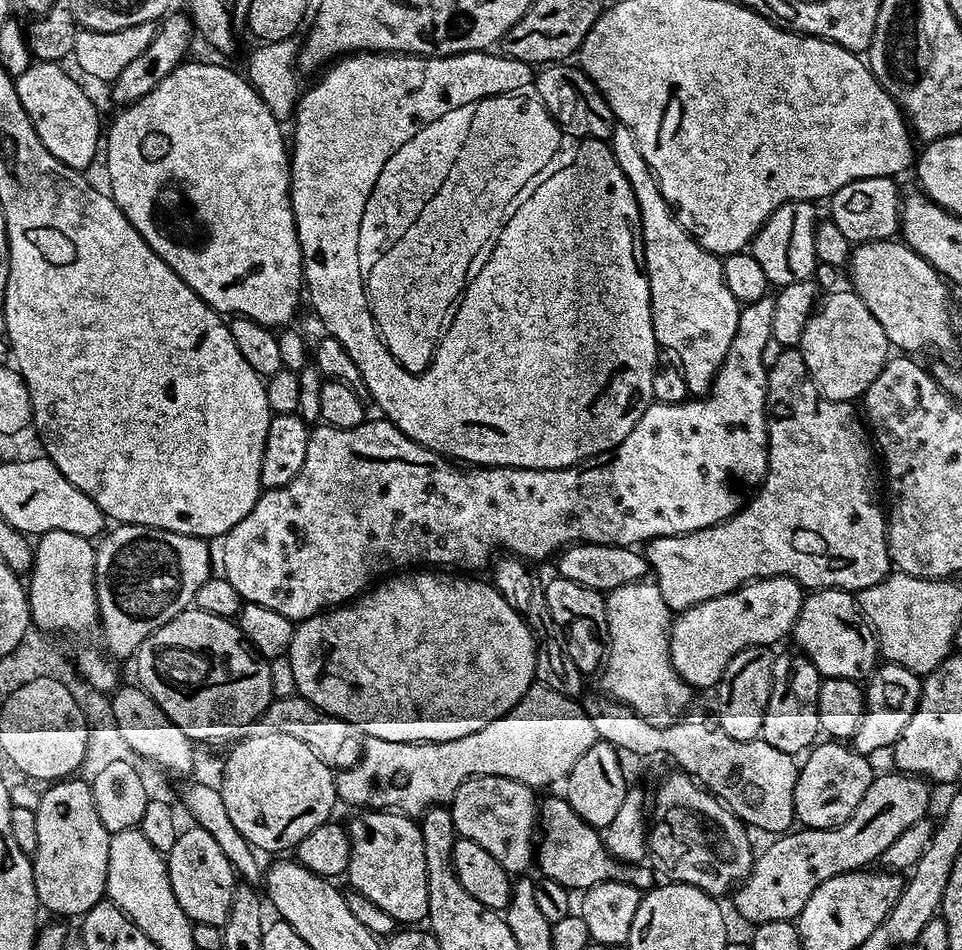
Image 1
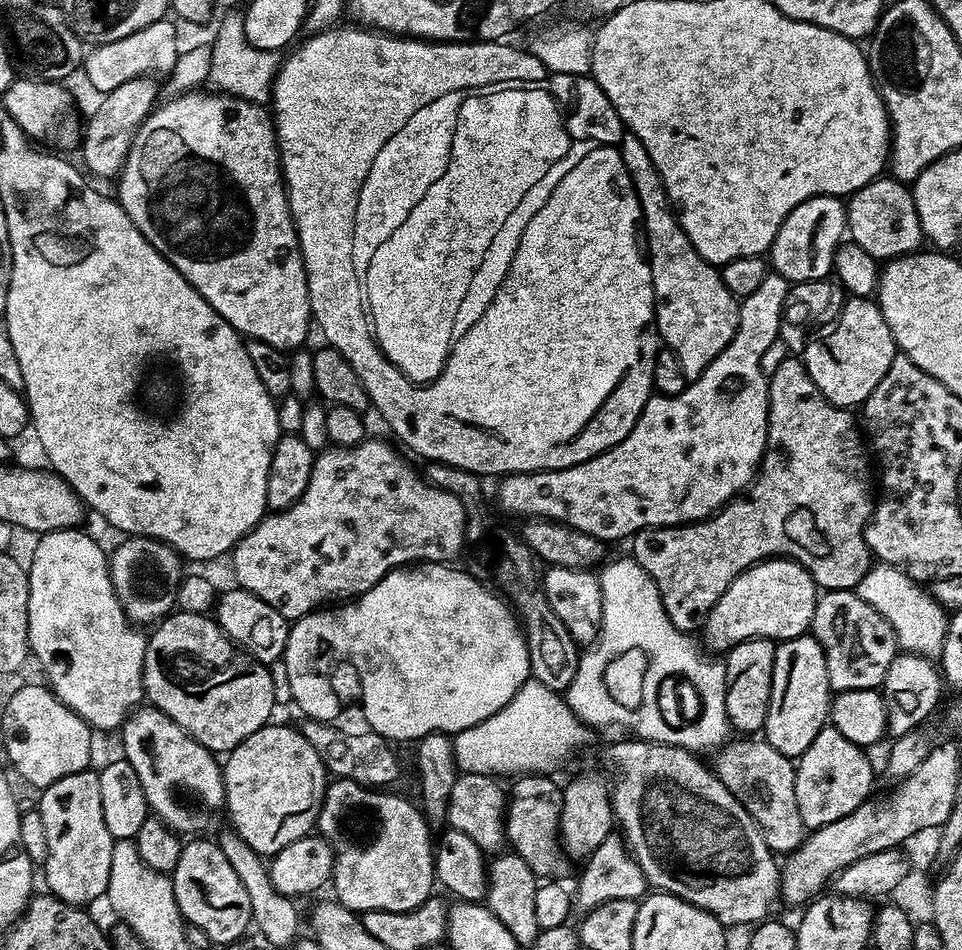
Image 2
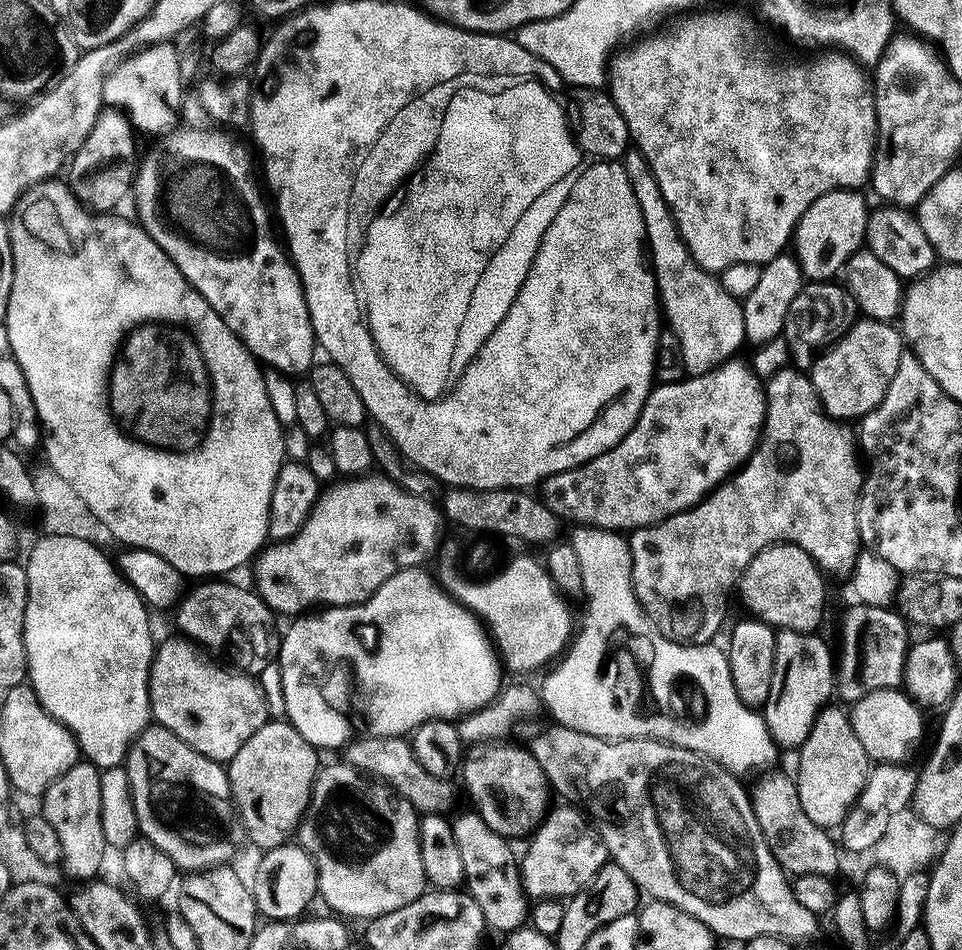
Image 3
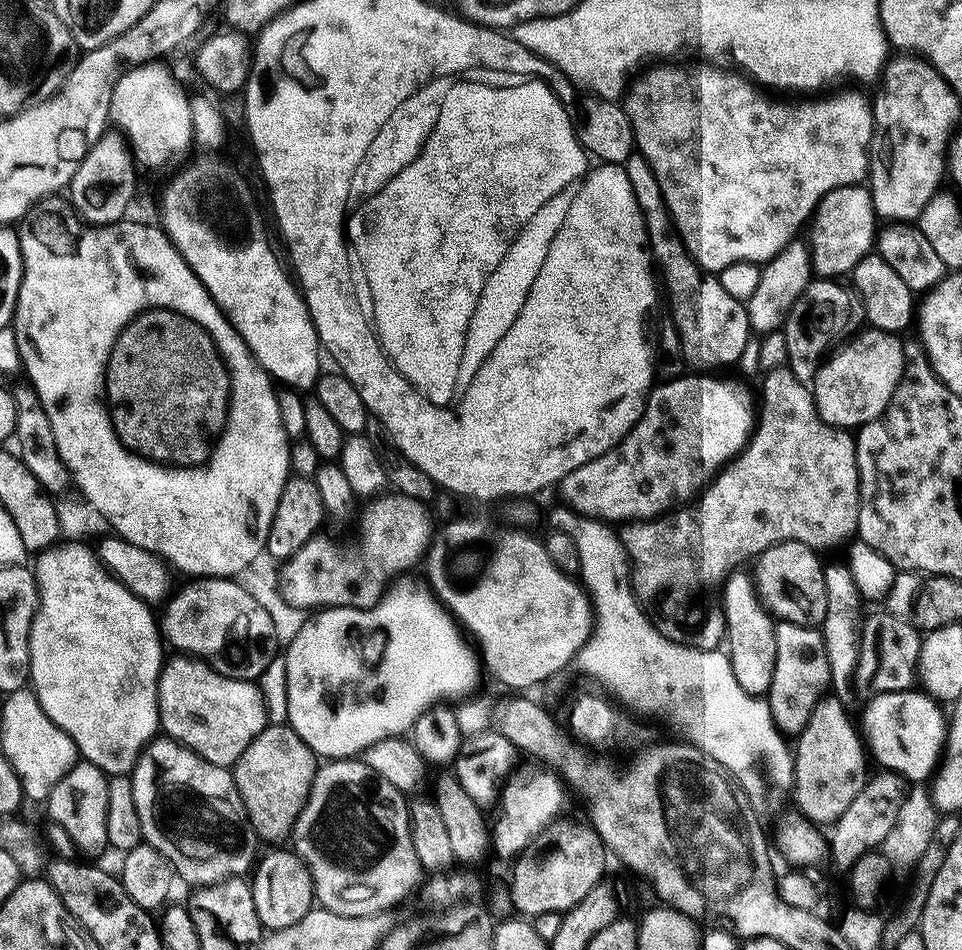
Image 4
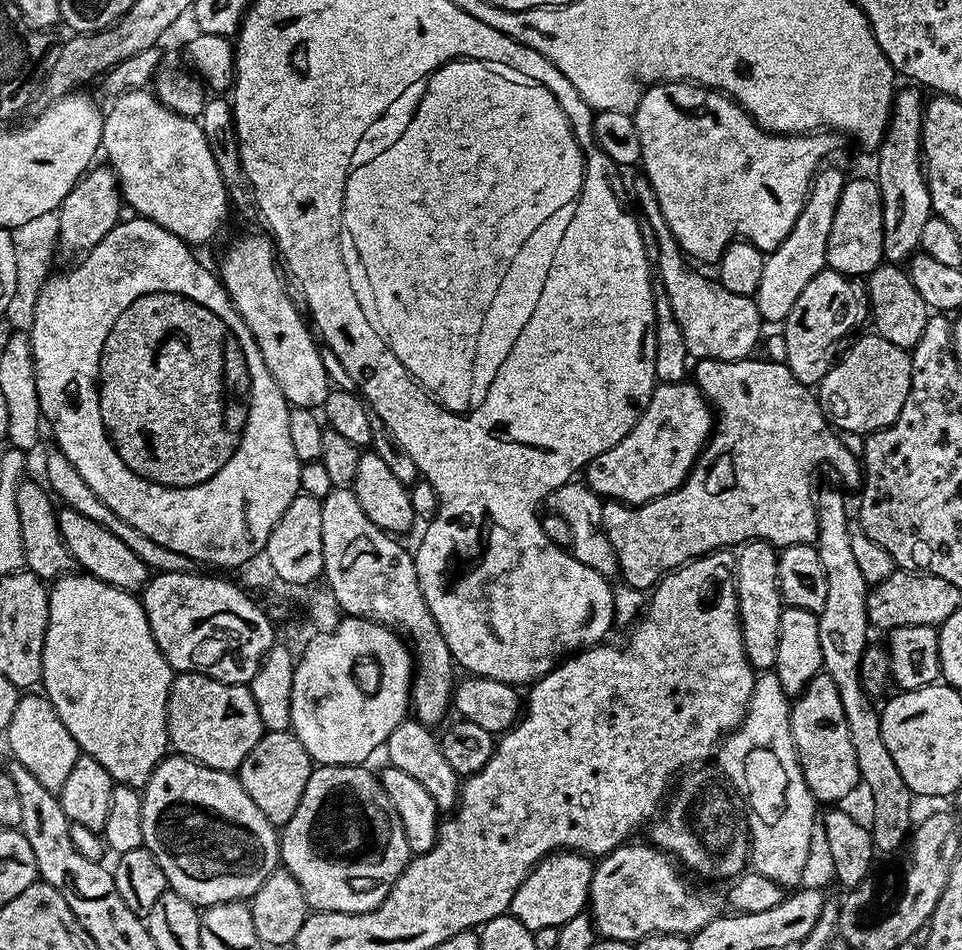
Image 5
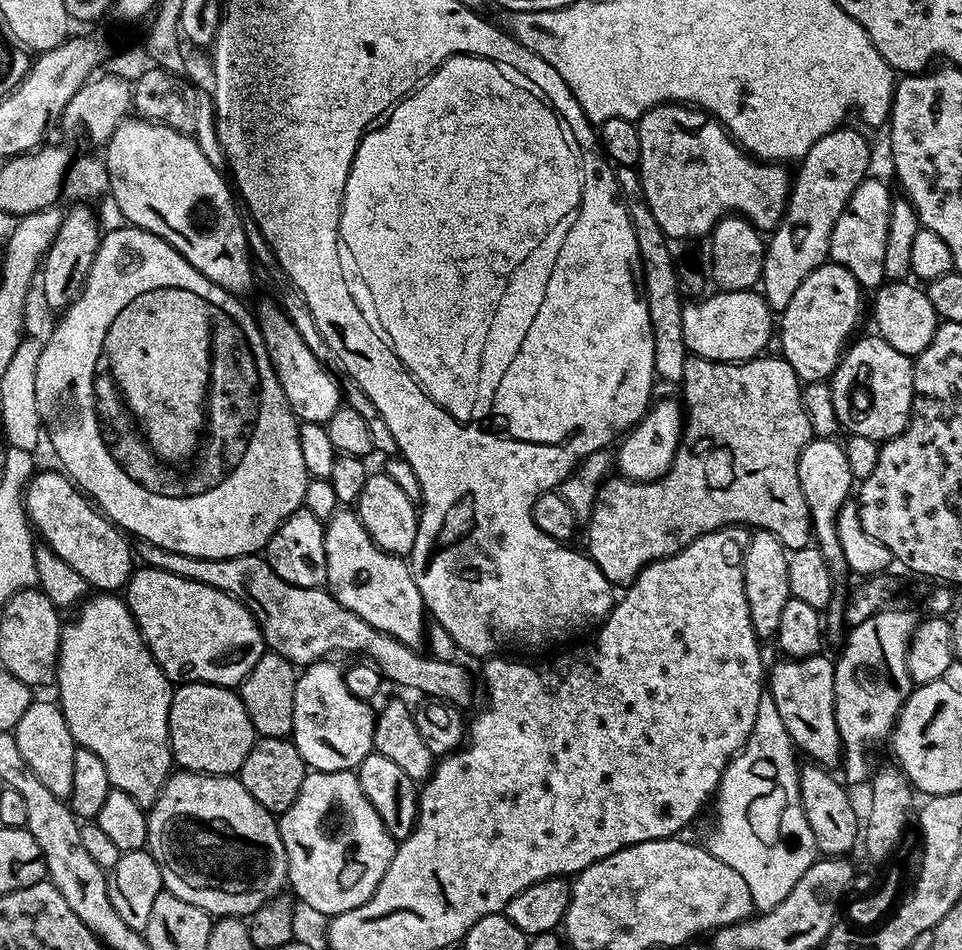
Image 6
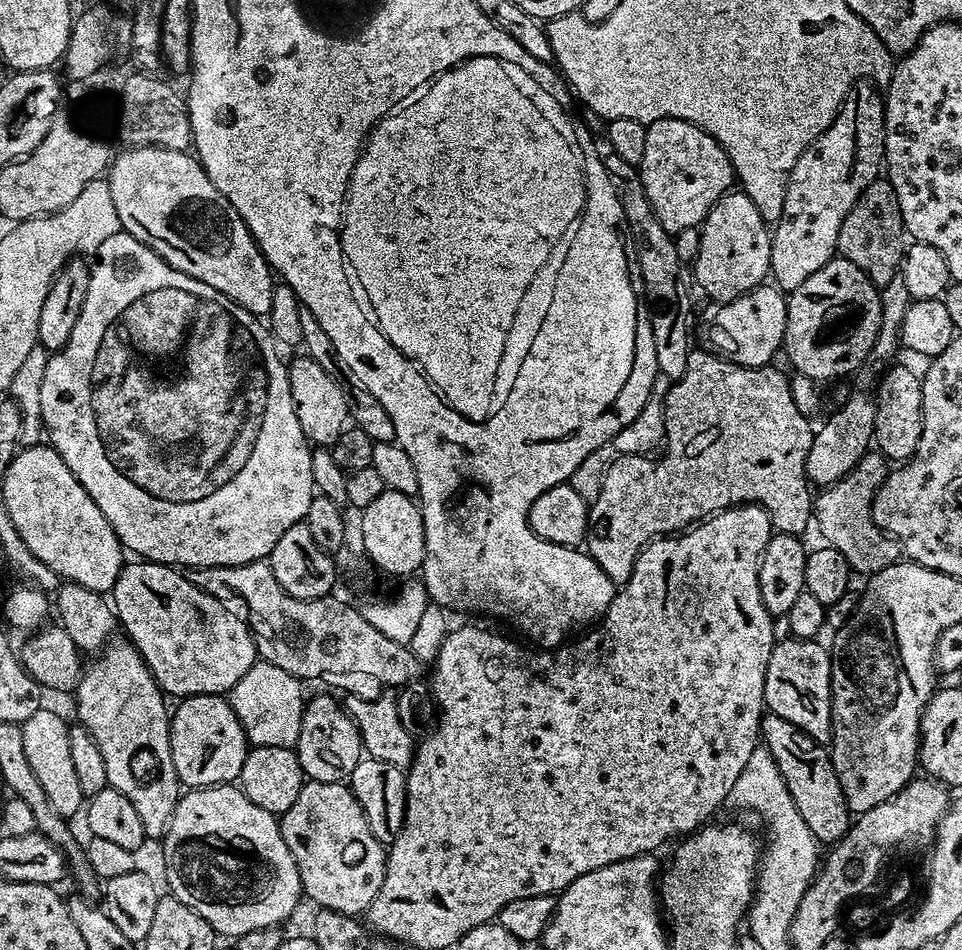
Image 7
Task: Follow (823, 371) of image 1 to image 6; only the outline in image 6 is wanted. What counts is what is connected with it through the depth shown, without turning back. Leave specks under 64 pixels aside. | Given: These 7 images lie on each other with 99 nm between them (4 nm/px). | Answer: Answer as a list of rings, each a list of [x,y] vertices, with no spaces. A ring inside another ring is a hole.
[[[879,334],[871,335],[862,337],[841,355],[830,377],[830,385],[839,427],[845,428],[845,433],[883,442],[902,434],[912,417],[914,360],[902,354],[902,350],[894,350]]]

